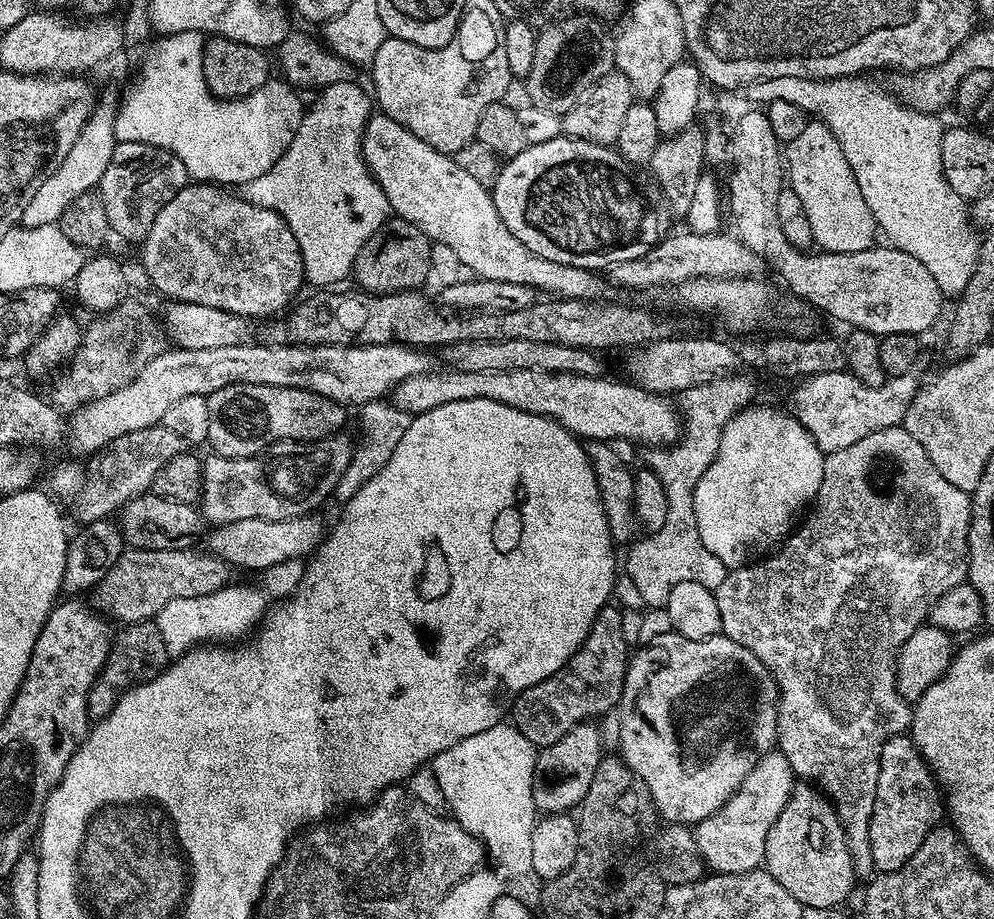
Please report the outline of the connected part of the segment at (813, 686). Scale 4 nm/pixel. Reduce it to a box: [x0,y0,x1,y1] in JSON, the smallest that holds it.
[714,426,971,878]

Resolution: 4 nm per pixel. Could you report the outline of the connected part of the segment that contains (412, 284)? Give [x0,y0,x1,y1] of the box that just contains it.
[350,218,434,296]

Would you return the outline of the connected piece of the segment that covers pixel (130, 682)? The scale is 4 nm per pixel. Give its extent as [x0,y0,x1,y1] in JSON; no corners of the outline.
[88,623,170,722]

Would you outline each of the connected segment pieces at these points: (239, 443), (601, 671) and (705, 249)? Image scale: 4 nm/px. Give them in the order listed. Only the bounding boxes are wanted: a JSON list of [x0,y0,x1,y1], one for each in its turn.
[[207,384,345,456],[511,606,630,749],[610,230,766,288]]

